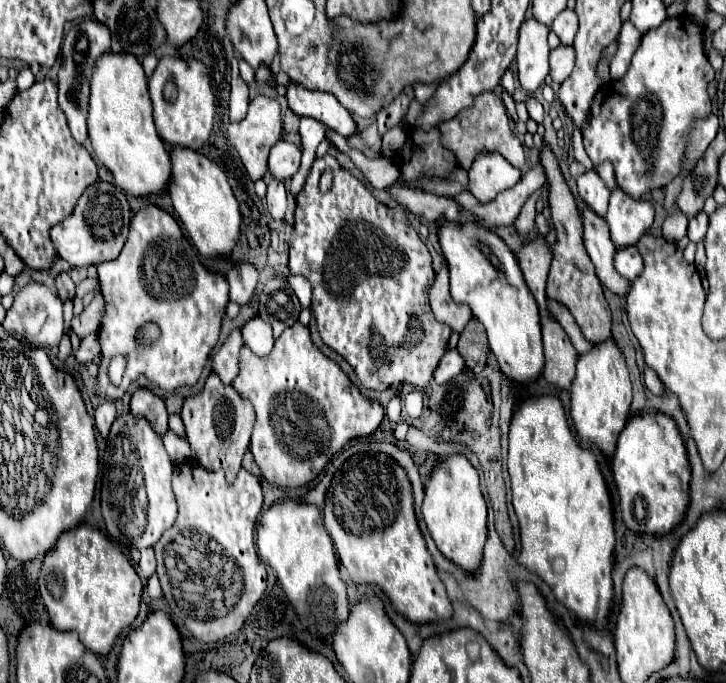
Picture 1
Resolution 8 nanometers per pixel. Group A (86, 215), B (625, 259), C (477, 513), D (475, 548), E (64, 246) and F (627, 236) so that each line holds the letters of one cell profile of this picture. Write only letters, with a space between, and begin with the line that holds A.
A E
B
C D
F

